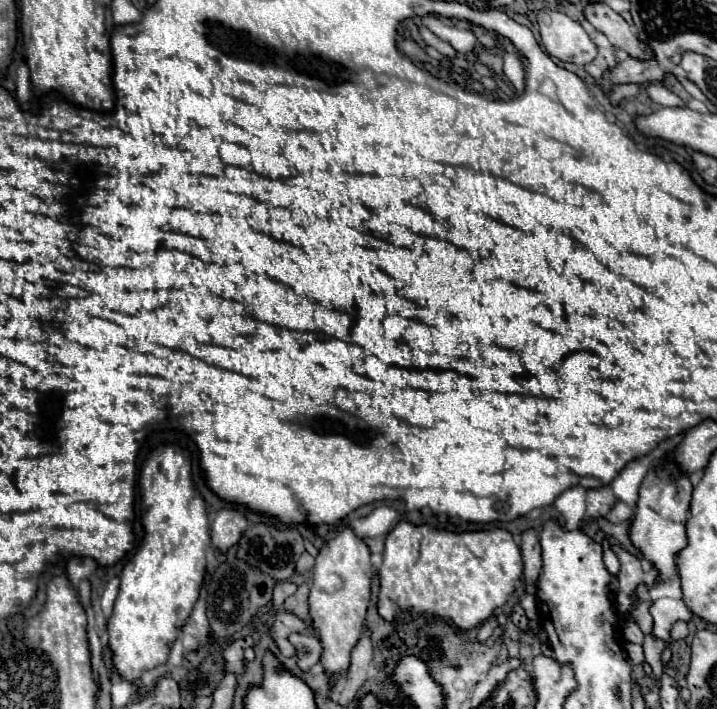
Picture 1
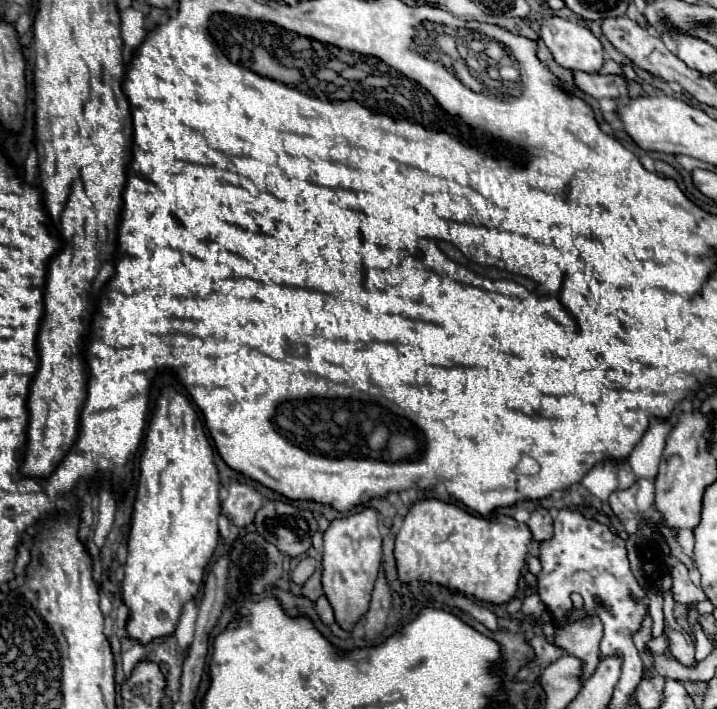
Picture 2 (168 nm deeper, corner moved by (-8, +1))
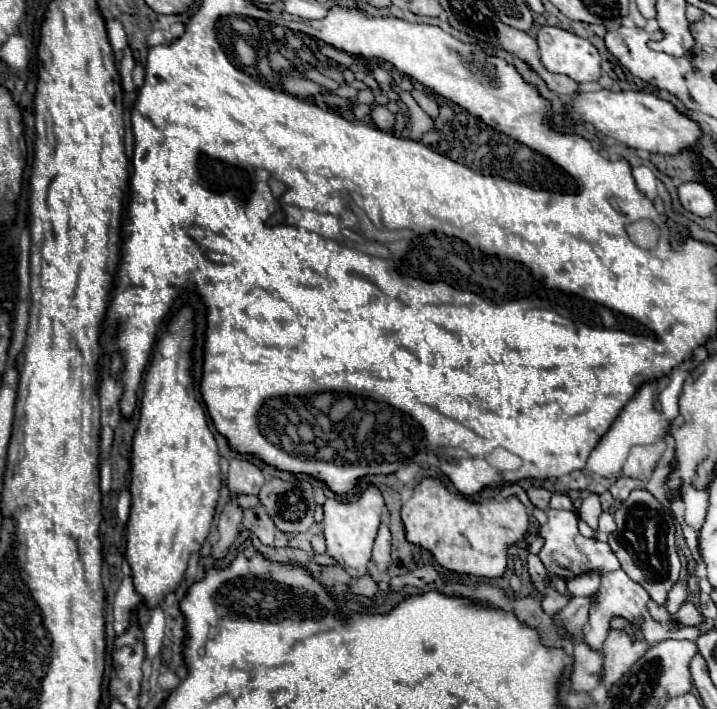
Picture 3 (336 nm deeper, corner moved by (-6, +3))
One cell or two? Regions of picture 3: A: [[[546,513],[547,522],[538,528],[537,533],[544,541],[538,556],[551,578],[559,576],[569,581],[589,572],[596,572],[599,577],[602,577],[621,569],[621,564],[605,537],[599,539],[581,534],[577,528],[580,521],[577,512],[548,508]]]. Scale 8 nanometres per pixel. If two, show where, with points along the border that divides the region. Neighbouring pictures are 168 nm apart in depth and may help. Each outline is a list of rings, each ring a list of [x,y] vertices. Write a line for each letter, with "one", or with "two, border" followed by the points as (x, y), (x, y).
A: one

